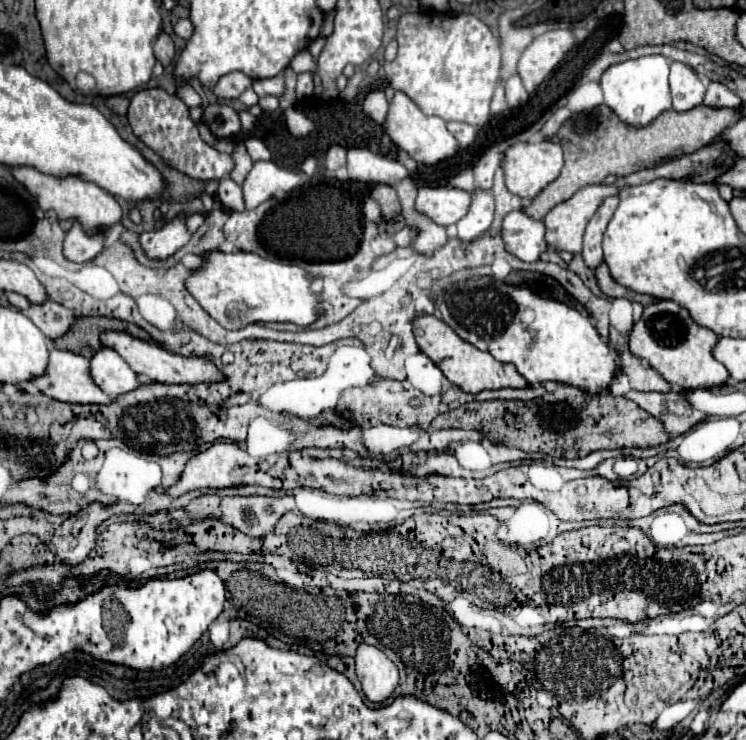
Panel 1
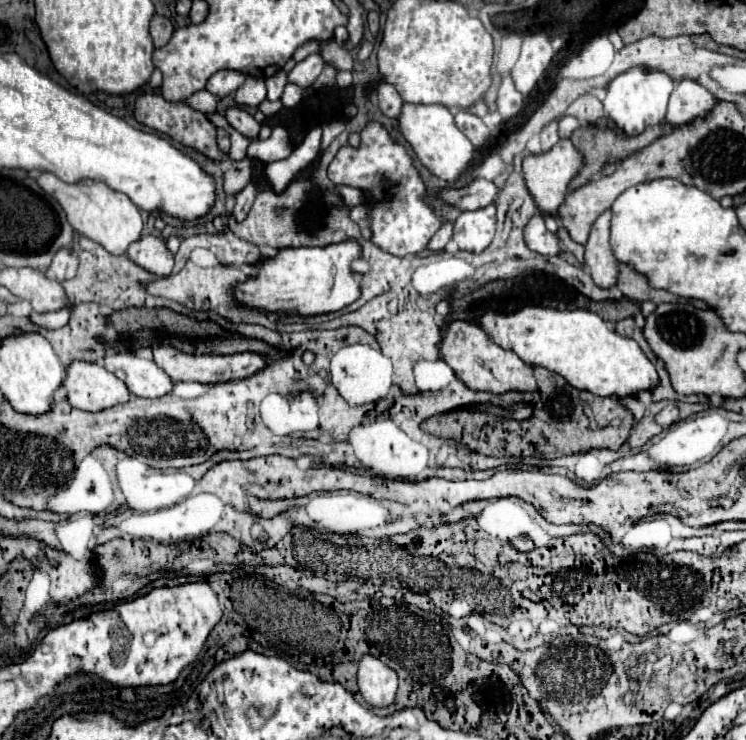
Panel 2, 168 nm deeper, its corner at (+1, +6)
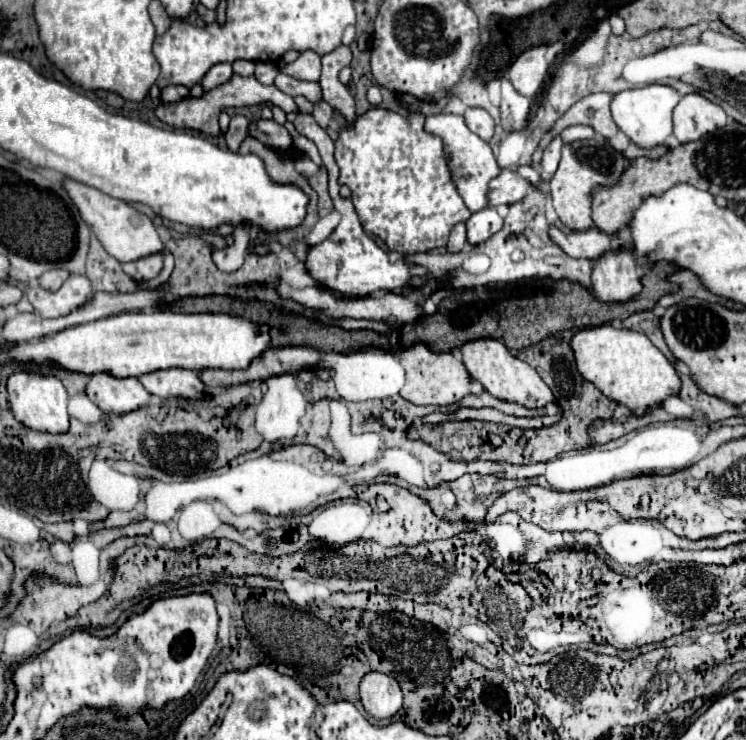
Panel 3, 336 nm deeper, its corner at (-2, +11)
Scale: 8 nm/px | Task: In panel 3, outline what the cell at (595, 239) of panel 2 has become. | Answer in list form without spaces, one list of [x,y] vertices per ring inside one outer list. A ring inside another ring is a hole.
[[[628,252],[594,262],[592,296],[598,302],[628,302],[642,290],[642,272]]]

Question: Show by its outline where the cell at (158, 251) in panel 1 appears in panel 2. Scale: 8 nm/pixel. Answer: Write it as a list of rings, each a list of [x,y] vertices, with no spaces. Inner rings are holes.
[[[143,235],[129,245],[127,255],[131,261],[159,277],[165,277],[173,271],[173,253],[169,251],[167,241],[161,237]]]

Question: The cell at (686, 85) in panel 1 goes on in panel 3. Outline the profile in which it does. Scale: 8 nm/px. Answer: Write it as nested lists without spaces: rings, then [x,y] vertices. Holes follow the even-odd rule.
[[[700,94],[682,96],[674,112],[674,136],[680,144],[696,142],[702,136],[724,128],[728,116],[724,110]]]

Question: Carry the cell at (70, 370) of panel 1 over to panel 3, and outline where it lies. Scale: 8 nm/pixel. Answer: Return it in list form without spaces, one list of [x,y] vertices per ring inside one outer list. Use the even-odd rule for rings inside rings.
[[[94,374],[86,388],[86,396],[104,412],[122,416],[146,406],[152,398],[138,378],[116,380],[108,374]]]

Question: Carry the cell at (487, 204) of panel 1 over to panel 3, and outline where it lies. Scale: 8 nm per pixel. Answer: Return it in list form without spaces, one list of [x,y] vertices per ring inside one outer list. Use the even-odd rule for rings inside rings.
[[[486,208],[484,212],[476,212],[466,222],[468,228],[468,242],[470,244],[482,244],[490,236],[494,236],[502,228],[502,218],[494,208]]]

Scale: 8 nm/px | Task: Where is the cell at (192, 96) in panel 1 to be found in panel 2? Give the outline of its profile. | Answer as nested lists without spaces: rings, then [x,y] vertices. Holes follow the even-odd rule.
[[[197,91],[195,95],[191,95],[189,99],[187,99],[187,103],[193,107],[193,109],[197,109],[197,111],[201,111],[201,113],[211,113],[211,111],[215,111],[215,105],[217,105],[217,99],[209,93],[209,91]]]

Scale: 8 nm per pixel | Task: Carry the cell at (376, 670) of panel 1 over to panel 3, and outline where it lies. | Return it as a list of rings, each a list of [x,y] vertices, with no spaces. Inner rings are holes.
[[[368,672],[360,684],[364,710],[376,720],[388,720],[402,708],[402,690],[398,682],[382,672]]]

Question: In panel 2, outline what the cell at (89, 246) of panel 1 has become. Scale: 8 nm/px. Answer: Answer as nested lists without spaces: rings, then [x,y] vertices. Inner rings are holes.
[[[61,247],[61,249],[55,253],[51,267],[47,269],[47,277],[49,277],[49,279],[55,279],[55,281],[65,281],[65,279],[75,277],[77,267],[79,267],[79,257],[77,257],[77,253],[75,253],[73,249]]]

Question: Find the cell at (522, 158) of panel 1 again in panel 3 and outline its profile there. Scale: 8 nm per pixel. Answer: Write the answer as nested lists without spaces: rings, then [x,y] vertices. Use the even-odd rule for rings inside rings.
[[[594,136],[590,140],[578,140],[572,144],[566,144],[562,148],[562,160],[558,166],[558,172],[550,180],[550,196],[552,204],[560,216],[560,220],[576,230],[584,232],[594,228],[592,220],[592,190],[602,186],[610,188],[620,182],[620,176],[626,170],[626,160],[620,152],[616,152],[602,136]]]

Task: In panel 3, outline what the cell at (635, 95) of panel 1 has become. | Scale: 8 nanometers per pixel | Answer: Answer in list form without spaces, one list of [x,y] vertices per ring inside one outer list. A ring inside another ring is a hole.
[[[652,84],[636,90],[624,90],[612,100],[612,118],[616,126],[640,148],[652,150],[662,146],[672,134],[672,112],[680,102],[680,94],[668,86]]]

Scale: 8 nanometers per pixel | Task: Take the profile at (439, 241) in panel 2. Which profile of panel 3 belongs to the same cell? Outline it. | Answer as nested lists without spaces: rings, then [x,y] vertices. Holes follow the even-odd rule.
[[[460,222],[452,228],[450,240],[448,240],[448,252],[462,252],[466,246],[466,226]]]

